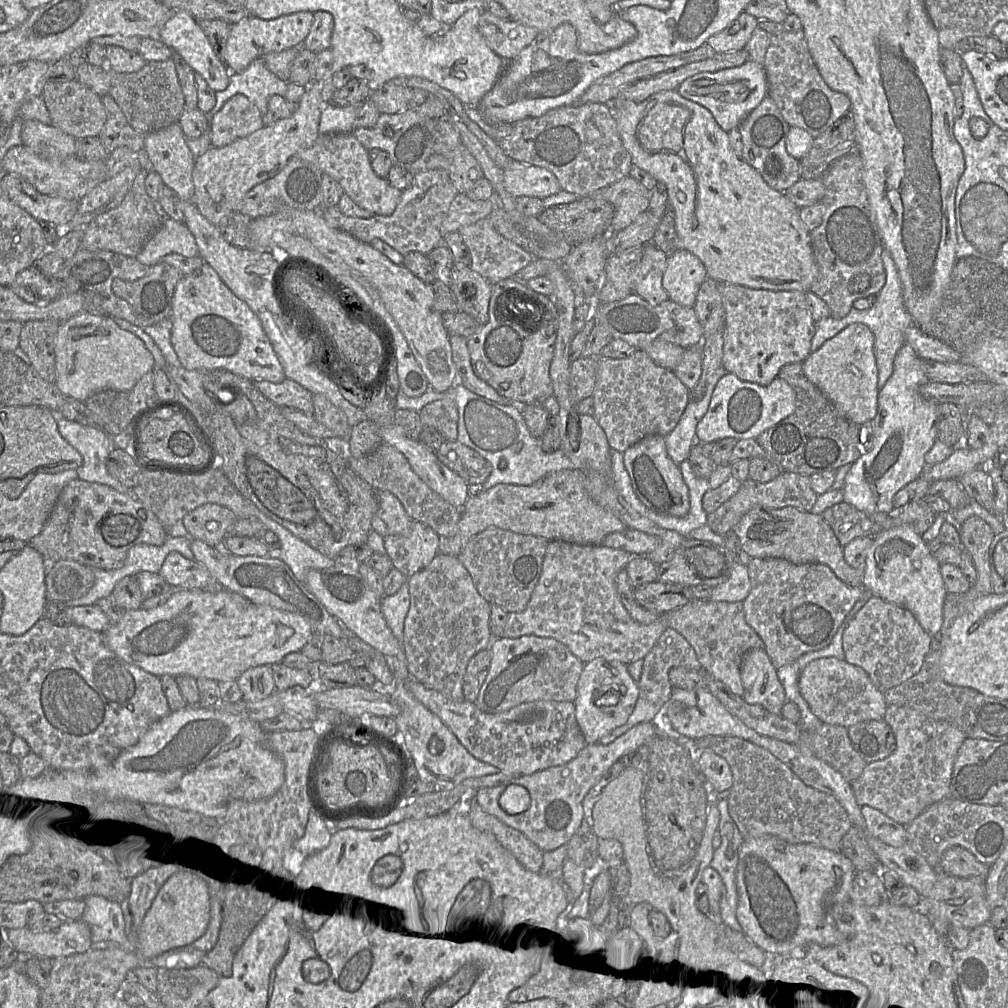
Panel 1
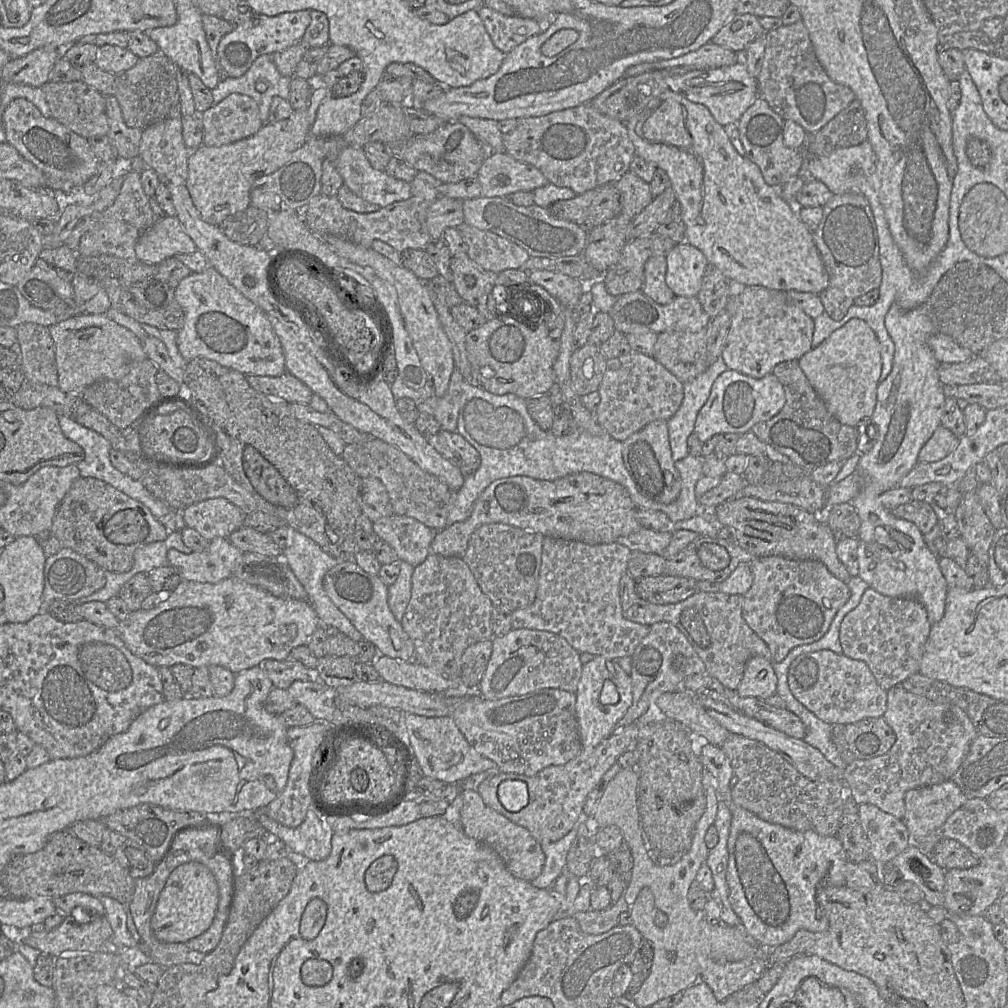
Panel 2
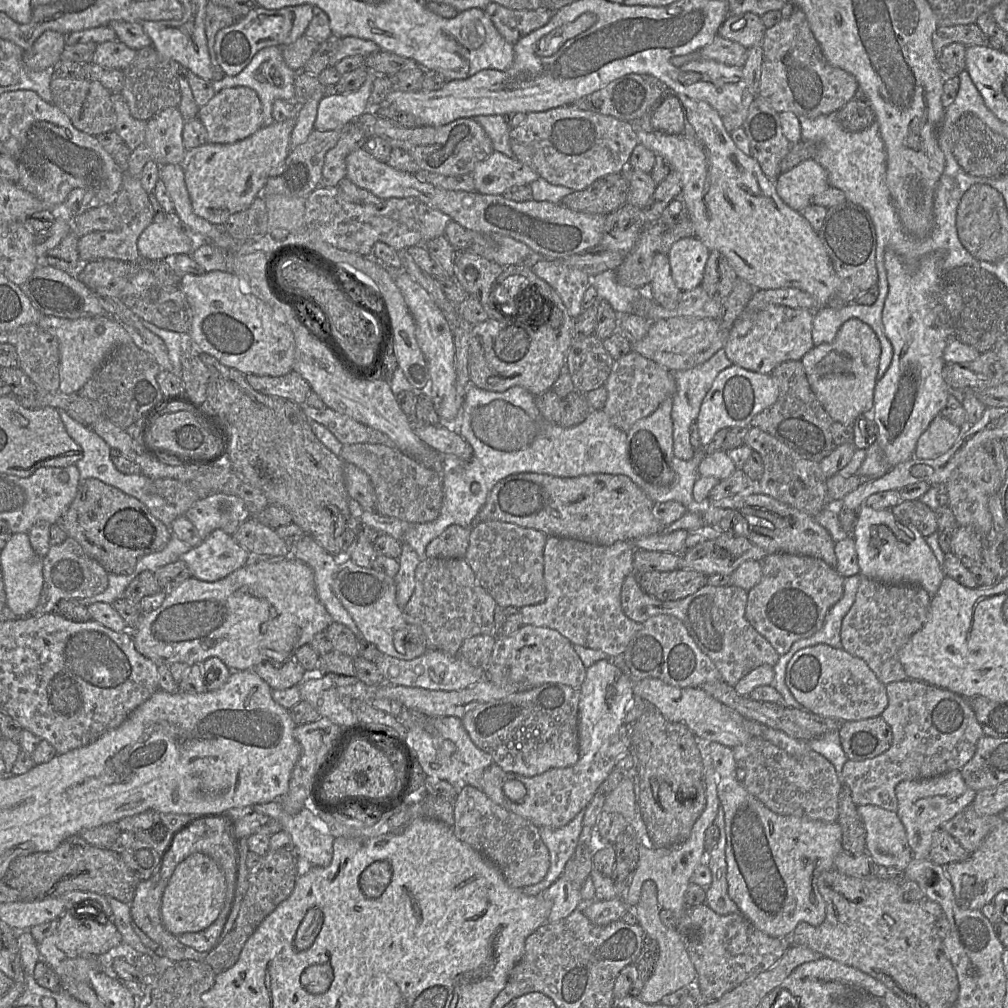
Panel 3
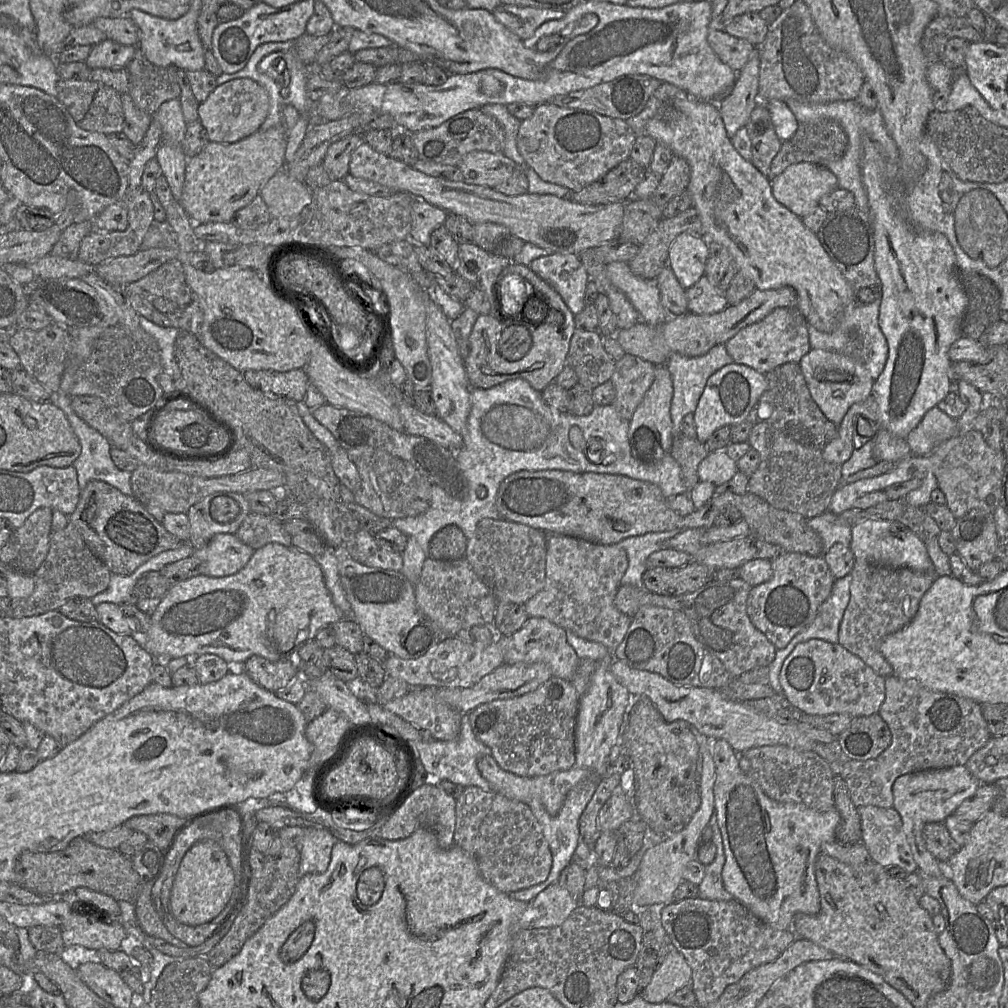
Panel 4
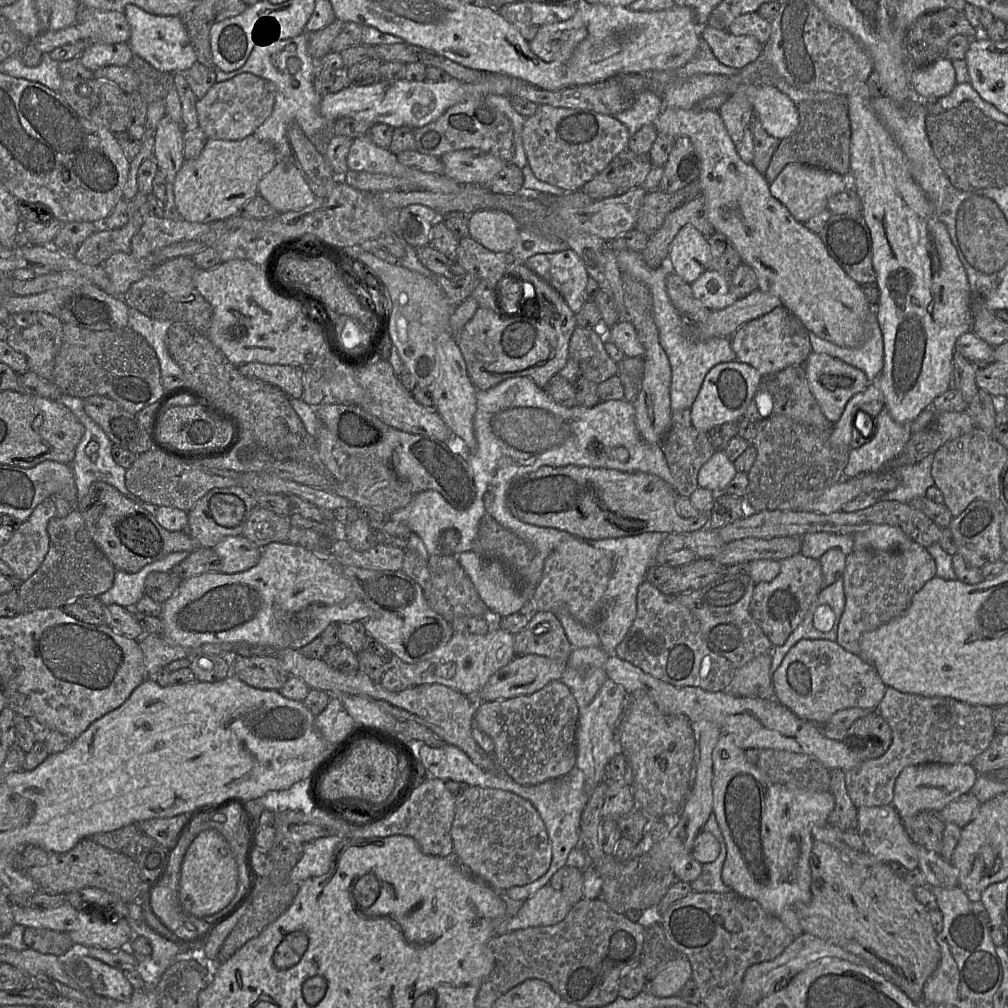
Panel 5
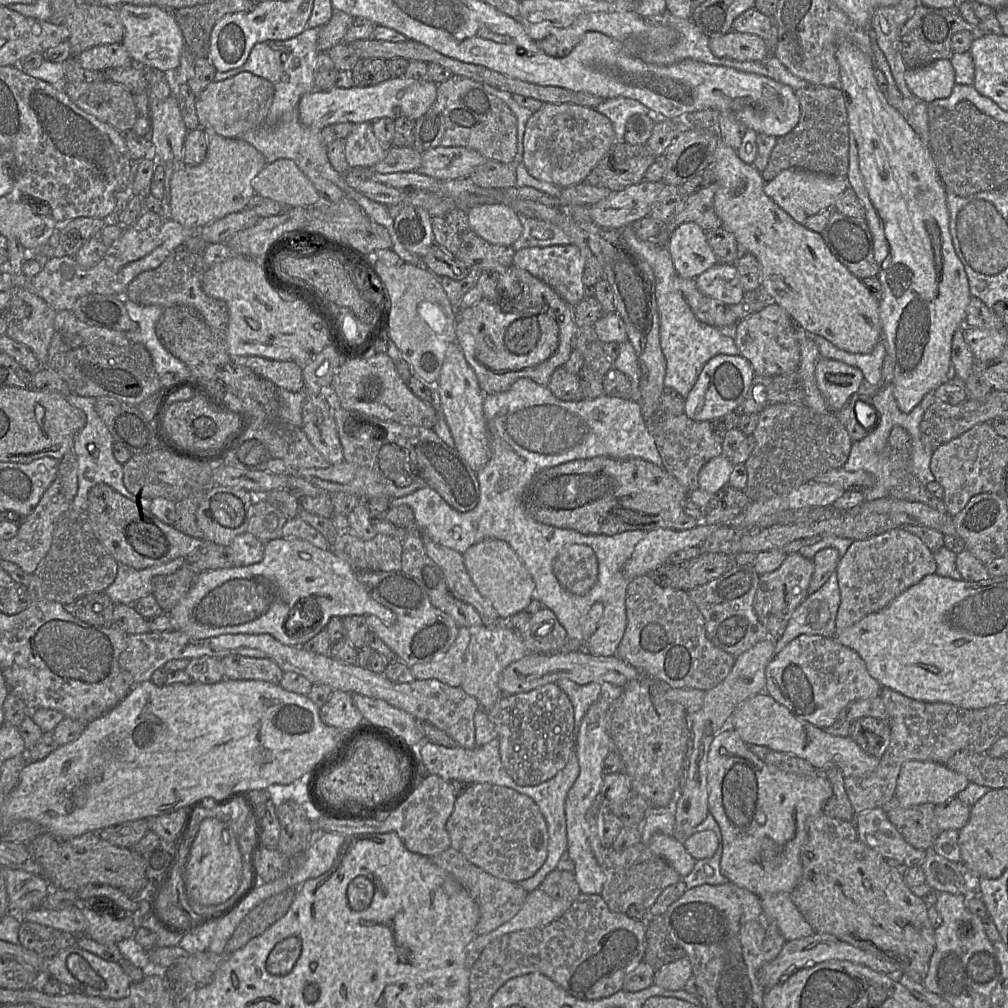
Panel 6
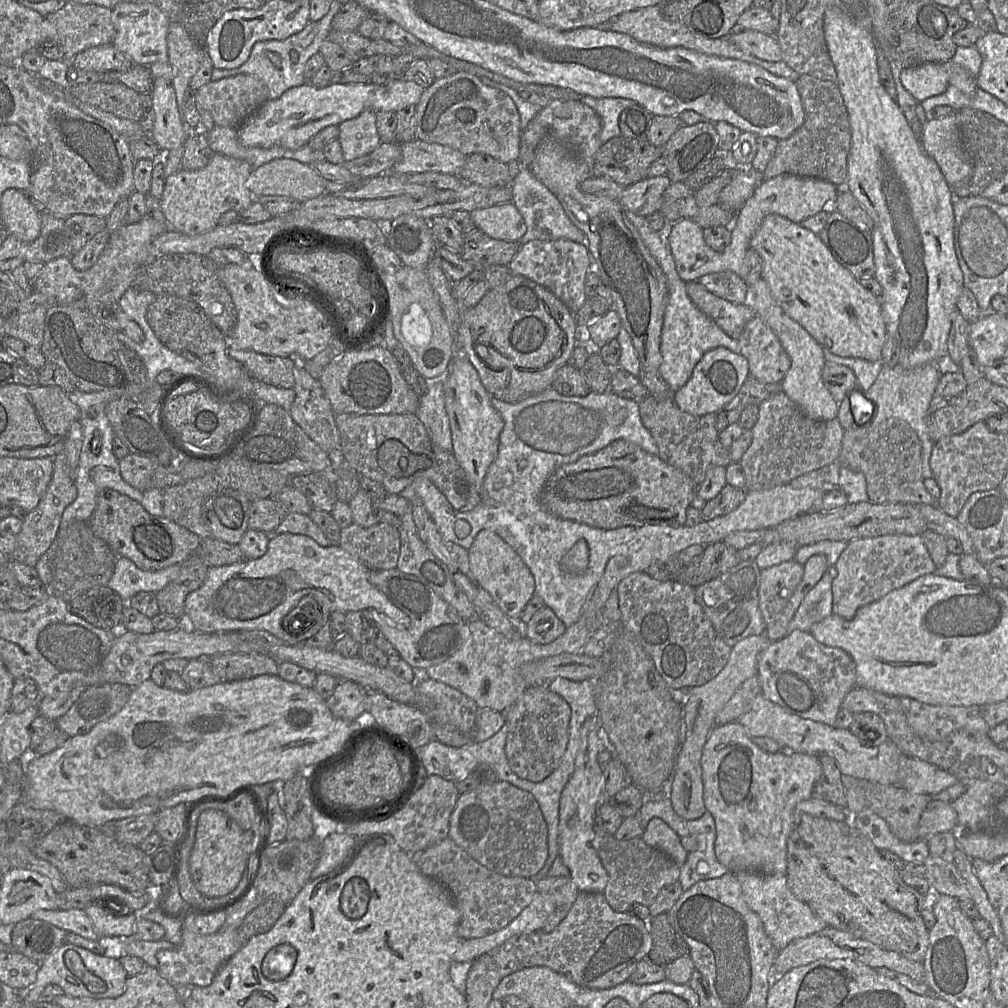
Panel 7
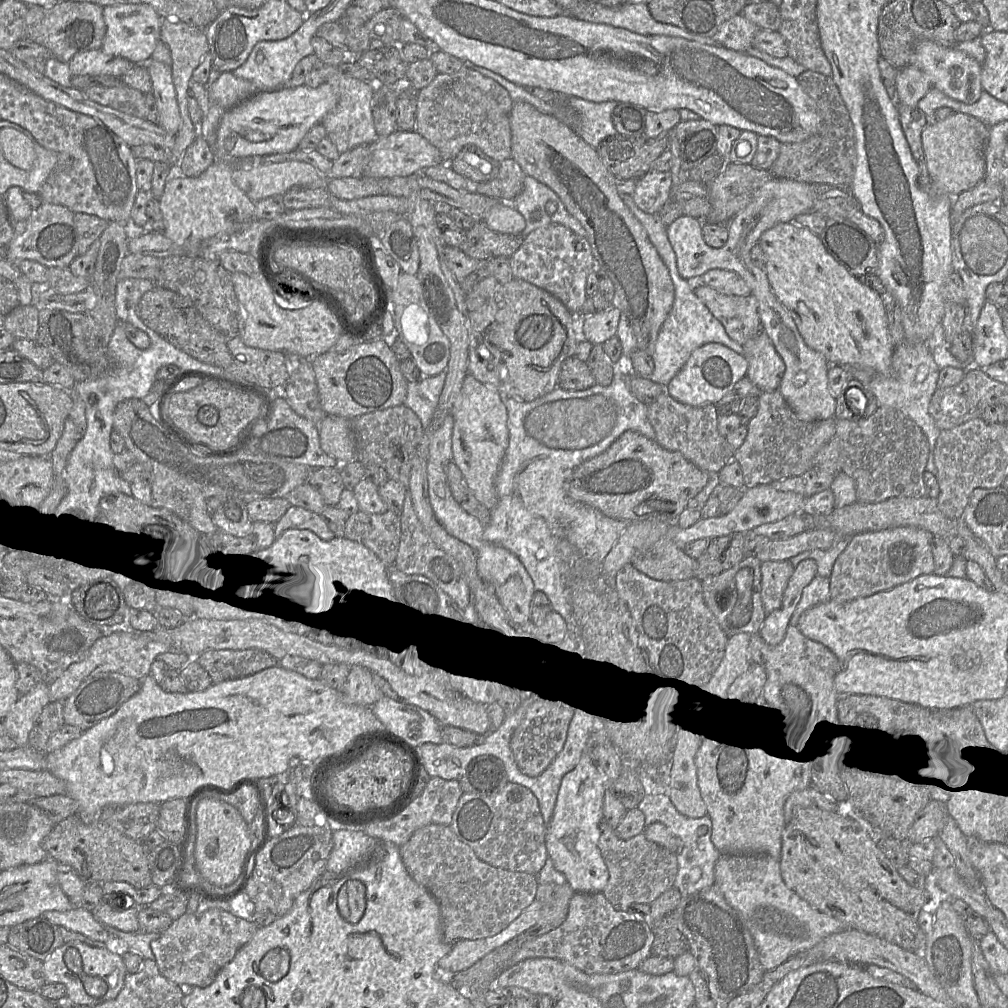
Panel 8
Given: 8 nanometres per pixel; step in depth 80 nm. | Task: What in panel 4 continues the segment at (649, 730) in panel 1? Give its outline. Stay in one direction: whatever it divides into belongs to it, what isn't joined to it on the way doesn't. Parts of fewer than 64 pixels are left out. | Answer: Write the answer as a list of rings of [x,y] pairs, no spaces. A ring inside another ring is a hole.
[[[486,755],[478,759],[477,768],[480,774],[489,782],[494,792],[497,792],[511,800],[527,804],[531,800],[540,802],[550,816],[556,816],[560,811],[567,793],[591,772],[585,768],[572,768],[564,771],[557,771],[548,775],[536,777],[521,777],[503,770],[495,761],[492,755]]]

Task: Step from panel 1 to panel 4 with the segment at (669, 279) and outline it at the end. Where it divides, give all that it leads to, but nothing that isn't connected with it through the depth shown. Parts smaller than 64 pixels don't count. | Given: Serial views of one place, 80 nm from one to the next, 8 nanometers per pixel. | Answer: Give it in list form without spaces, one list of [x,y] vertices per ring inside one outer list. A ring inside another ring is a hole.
[[[682,232],[672,243],[668,265],[683,288],[690,288],[705,274],[708,242],[704,237]]]

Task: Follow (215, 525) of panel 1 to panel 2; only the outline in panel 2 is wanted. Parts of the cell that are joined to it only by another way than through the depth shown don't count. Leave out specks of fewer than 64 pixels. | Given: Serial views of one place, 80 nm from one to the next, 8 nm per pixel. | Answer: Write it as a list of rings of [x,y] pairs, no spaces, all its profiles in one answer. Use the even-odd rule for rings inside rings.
[[[212,498],[183,510],[183,520],[187,527],[197,531],[211,541],[226,538],[243,526],[246,514],[225,498]]]

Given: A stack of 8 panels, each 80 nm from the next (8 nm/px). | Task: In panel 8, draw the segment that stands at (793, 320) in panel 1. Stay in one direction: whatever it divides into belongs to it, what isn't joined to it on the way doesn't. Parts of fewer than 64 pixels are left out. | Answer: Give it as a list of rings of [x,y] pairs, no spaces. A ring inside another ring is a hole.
[[[762,330],[742,345],[748,362],[746,376],[761,392],[777,390],[785,373],[785,363],[771,339]]]

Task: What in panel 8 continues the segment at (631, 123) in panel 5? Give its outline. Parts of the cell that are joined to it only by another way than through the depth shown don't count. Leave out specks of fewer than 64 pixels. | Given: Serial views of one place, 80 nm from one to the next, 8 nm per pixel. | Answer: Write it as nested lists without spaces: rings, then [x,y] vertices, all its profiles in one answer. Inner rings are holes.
[[[574,96],[566,99],[566,104],[580,114],[580,122],[575,132],[595,149],[603,140],[618,133],[612,121],[612,112],[618,103],[597,103]]]

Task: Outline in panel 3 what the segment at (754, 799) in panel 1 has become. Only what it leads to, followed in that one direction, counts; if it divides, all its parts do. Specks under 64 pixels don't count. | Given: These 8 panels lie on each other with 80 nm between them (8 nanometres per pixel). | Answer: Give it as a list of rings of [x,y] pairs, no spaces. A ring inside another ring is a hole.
[[[751,738],[732,749],[737,767],[745,771],[744,787],[771,811],[826,823],[838,820],[838,796],[843,782],[821,754],[812,750],[802,758],[794,758],[762,738]]]

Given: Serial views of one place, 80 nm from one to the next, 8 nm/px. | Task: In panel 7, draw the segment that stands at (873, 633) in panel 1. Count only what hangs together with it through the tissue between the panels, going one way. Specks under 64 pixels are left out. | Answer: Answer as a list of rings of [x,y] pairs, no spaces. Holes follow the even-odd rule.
[[[886,534],[851,540],[835,565],[837,575],[832,583],[833,613],[847,620],[852,619],[859,608],[877,601],[892,590],[901,588],[922,575],[936,571],[936,565],[921,535]]]

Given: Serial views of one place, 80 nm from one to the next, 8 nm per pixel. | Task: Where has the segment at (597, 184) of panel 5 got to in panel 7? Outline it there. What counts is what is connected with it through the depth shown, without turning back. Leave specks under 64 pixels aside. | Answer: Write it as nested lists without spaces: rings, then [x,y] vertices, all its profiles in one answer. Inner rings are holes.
[[[616,136],[603,143],[592,162],[592,176],[607,177],[625,187],[645,177],[662,149],[647,139]]]

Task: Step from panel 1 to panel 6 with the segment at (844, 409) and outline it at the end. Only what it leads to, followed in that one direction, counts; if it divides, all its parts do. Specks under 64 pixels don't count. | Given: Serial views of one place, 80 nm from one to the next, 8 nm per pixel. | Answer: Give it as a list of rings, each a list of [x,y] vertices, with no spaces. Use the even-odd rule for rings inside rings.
[[[825,358],[817,361],[815,378],[829,411],[834,414],[863,384],[863,374],[858,368]]]

